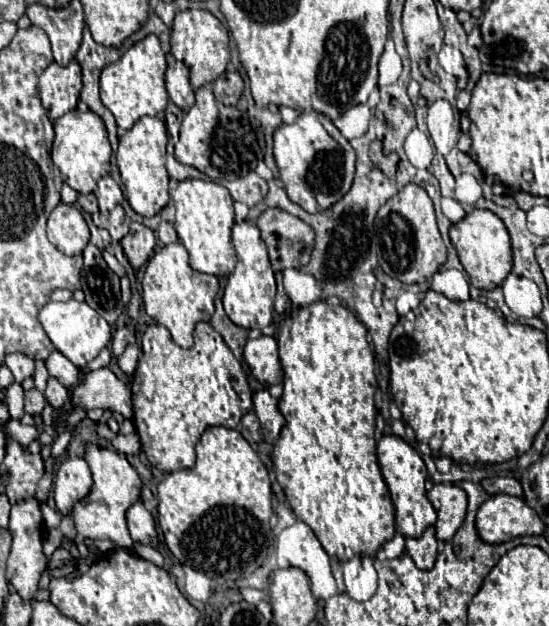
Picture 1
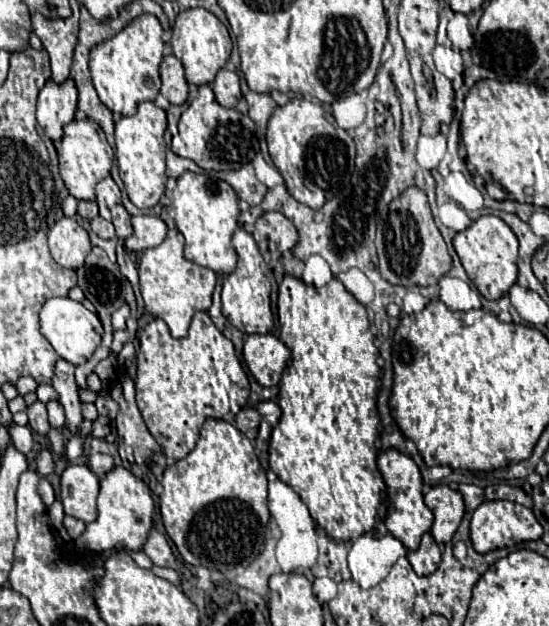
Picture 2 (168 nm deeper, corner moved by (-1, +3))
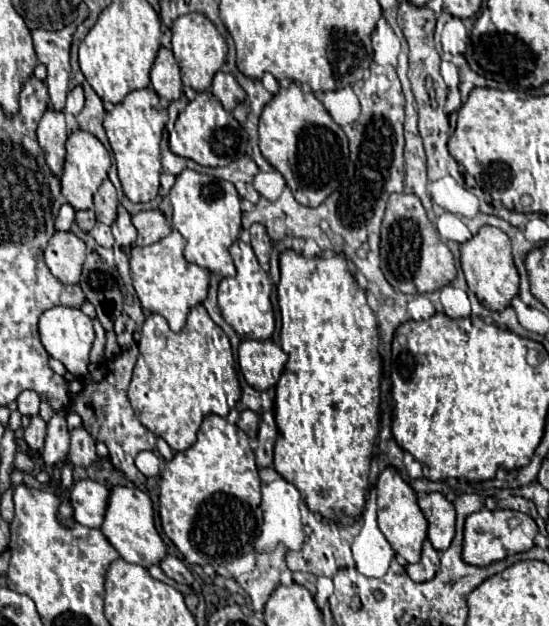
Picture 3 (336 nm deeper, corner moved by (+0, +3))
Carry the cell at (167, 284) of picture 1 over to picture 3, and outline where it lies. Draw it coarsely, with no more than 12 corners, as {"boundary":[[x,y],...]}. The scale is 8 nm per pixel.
{"boundary":[[172,231],[132,247],[142,309],[174,333],[204,303],[210,271],[188,263]]}

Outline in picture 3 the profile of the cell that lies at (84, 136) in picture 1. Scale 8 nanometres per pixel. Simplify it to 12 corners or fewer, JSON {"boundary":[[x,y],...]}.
{"boundary":[[92,133],[66,141],[62,195],[92,209],[92,195],[108,177],[108,149]]}

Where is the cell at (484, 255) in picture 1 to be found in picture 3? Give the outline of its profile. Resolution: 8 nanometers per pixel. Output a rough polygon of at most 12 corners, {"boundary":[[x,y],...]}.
{"boundary":[[484,225],[460,245],[470,291],[492,311],[518,295],[512,243]]}

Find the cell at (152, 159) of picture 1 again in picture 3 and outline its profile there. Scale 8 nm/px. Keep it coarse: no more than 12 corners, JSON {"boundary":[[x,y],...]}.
{"boundary":[[130,91],[104,129],[126,197],[158,195],[168,111]]}

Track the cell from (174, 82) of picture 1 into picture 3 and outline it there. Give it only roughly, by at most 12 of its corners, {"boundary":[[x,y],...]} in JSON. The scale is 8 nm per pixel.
{"boundary":[[160,49],[150,81],[166,103],[182,95],[180,69],[170,49]]}

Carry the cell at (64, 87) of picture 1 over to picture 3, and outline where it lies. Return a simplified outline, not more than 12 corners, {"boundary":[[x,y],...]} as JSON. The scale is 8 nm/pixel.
{"boundary":[[48,107],[38,125],[38,141],[56,175],[64,165],[64,111]]}

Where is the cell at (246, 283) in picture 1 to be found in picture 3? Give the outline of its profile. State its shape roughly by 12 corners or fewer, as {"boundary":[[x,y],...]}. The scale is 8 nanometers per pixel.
{"boundary":[[248,243],[218,287],[220,313],[242,339],[270,339],[272,281]]}

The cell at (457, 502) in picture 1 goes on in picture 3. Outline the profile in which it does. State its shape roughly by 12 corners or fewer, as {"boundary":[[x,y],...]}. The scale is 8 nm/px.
{"boundary":[[442,493],[418,501],[436,551],[456,533],[456,509]]}

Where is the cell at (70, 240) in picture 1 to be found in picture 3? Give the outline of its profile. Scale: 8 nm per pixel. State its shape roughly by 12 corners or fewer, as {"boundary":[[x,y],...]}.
{"boundary":[[56,231],[44,249],[52,275],[78,283],[86,243]]}

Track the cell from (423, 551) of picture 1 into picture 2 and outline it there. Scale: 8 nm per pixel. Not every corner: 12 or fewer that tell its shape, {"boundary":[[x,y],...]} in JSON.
{"boundary":[[429,533],[407,559],[417,575],[431,575],[441,563],[441,549]]}

